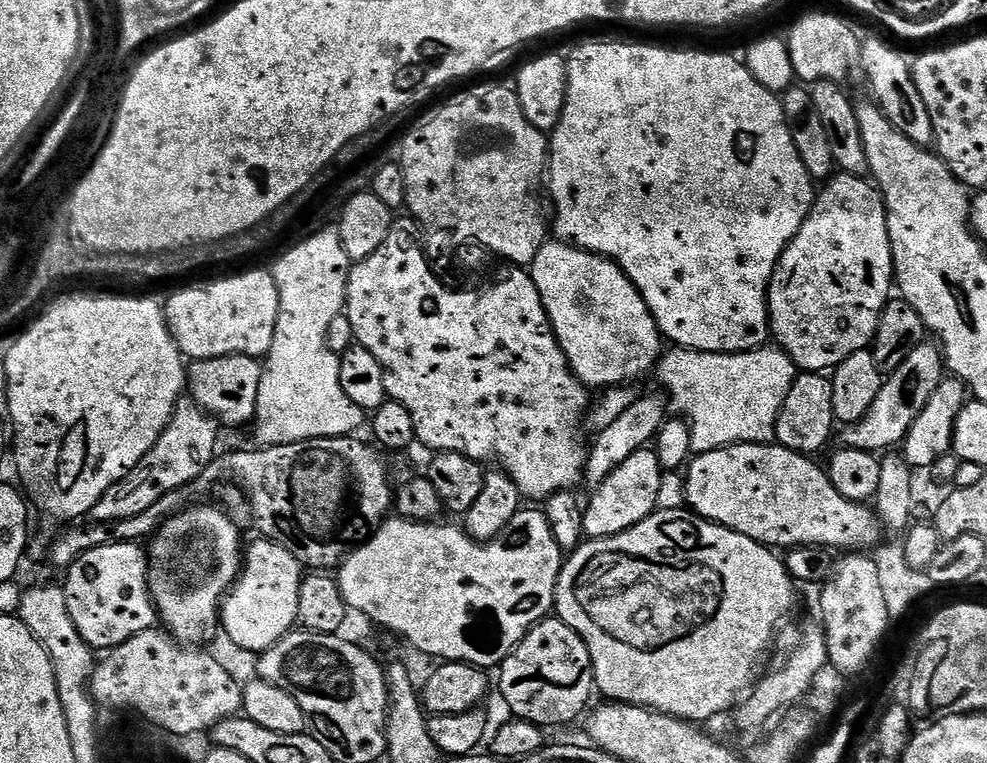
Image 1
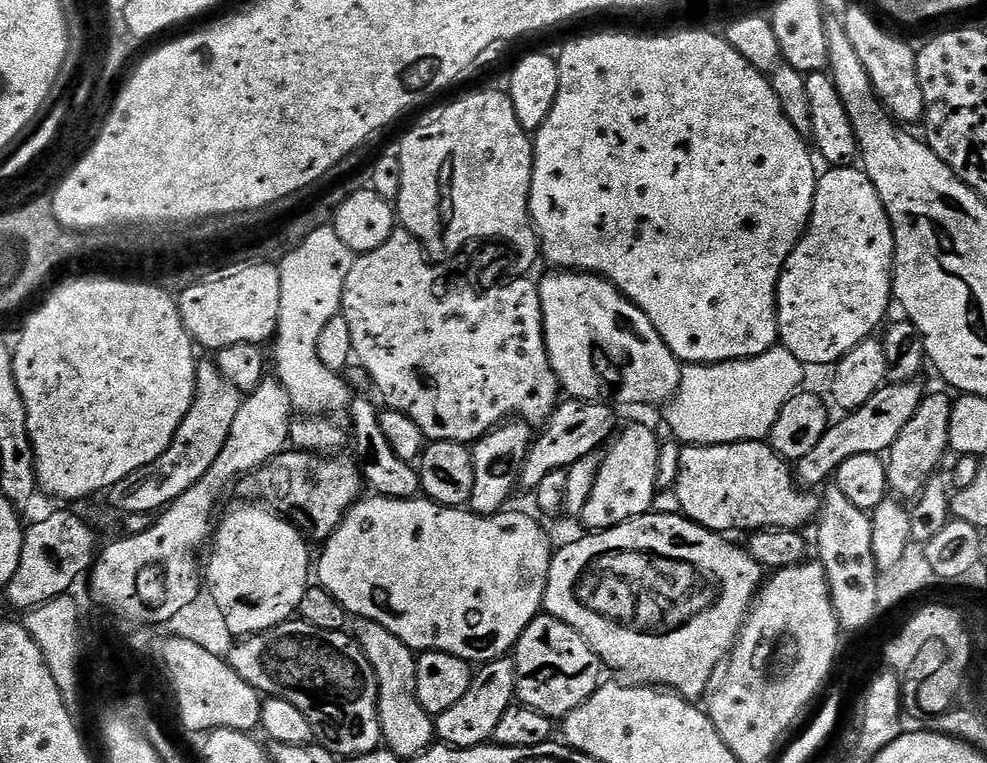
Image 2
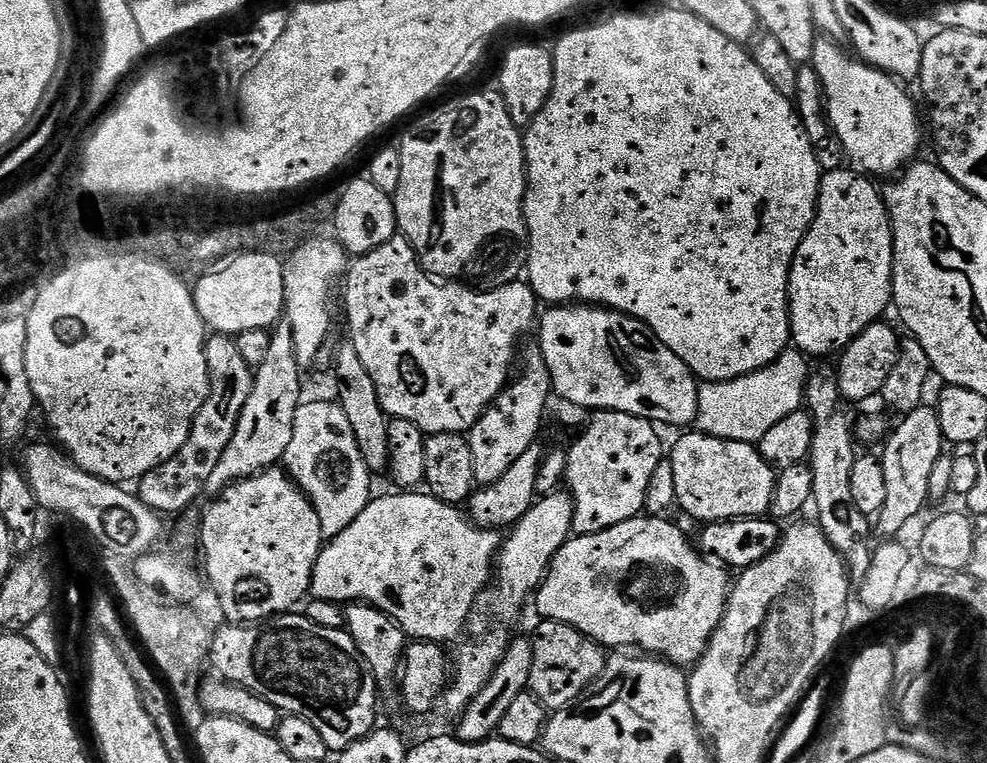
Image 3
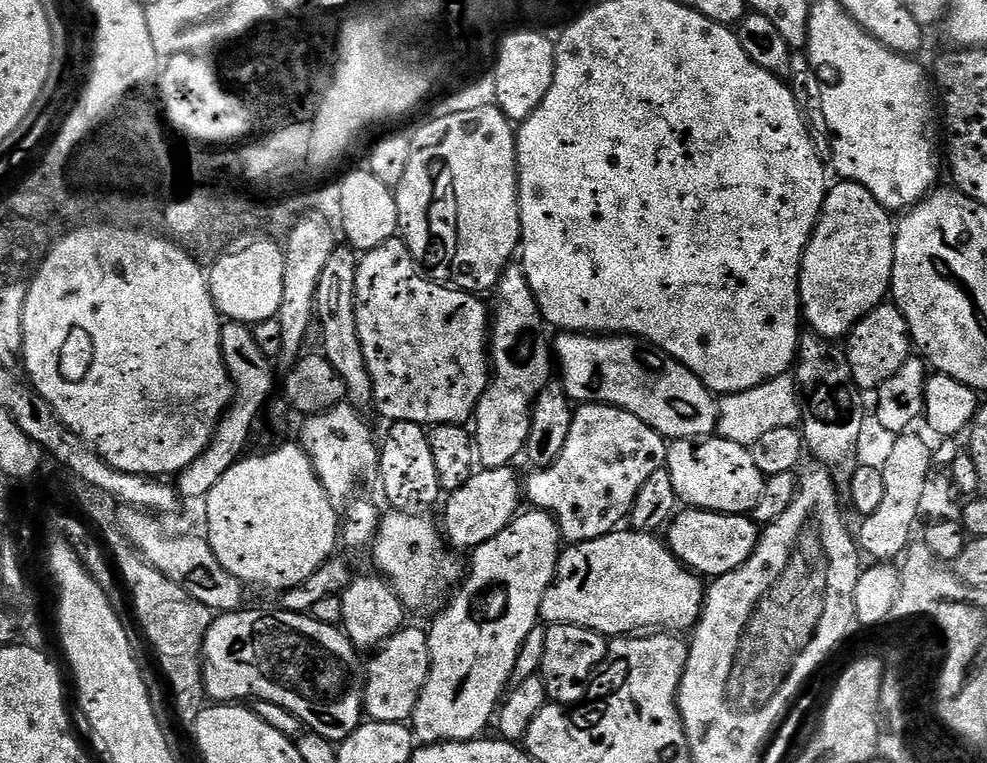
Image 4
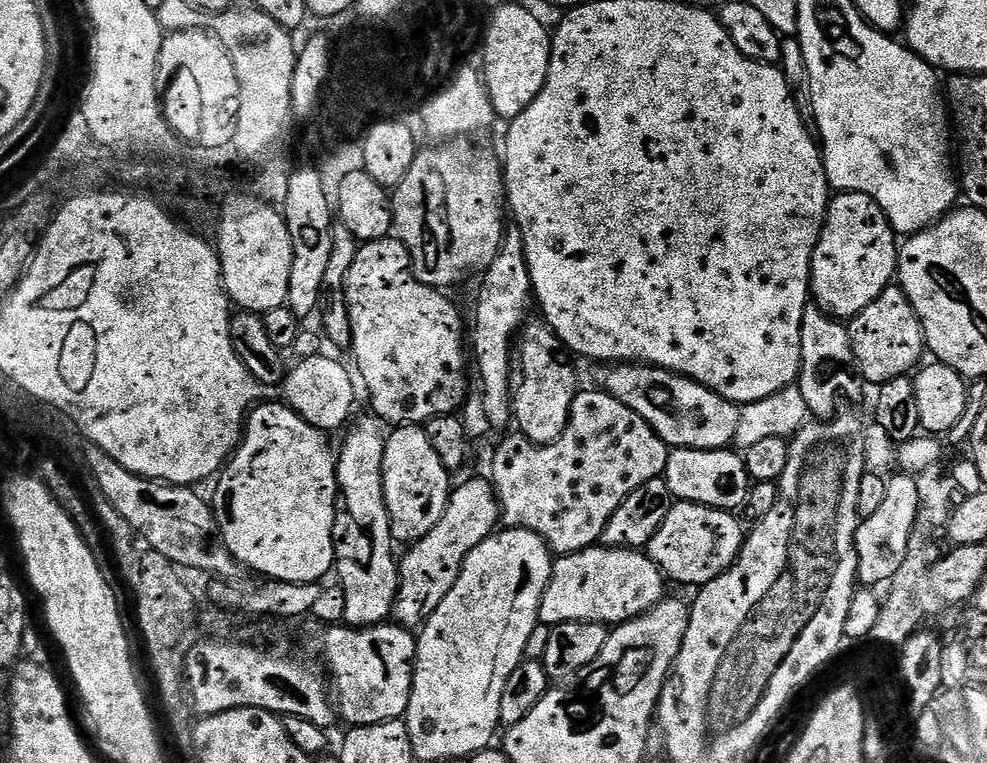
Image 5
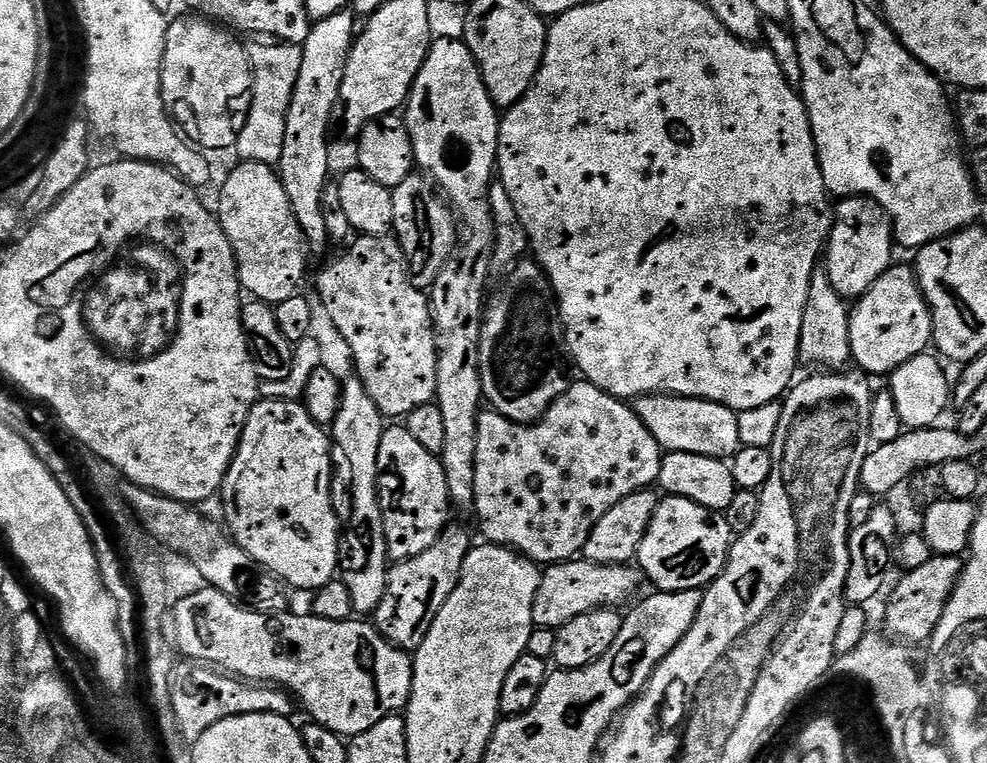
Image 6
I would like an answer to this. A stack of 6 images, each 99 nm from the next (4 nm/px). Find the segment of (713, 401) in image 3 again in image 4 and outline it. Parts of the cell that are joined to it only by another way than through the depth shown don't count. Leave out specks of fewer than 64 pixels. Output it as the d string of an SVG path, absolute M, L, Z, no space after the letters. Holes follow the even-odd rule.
M785 374L766 382L762 386L754 386L745 392L733 392L725 395L719 401L720 421L716 424L716 432L719 439L738 442L745 446L750 446L762 438L762 434L767 434L770 430L782 430L783 428L794 428L801 423L800 418L800 390L796 386L795 375Z

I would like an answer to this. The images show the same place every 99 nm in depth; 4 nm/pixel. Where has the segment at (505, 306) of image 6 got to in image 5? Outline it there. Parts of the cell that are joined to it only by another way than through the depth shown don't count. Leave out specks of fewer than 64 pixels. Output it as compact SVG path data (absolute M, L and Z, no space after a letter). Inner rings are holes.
M540 318L529 319L520 329L514 352L518 359L510 380L510 399L515 427L520 427L517 429L532 444L553 444L568 425L578 391L576 372L568 361L569 353L565 351L563 342L552 333L550 325Z

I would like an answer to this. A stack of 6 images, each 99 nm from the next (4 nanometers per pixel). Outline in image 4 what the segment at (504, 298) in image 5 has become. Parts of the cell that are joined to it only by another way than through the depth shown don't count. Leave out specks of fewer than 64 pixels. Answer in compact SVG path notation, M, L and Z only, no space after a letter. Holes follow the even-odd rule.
M519 263L509 264L500 273L494 295L496 305L493 303L490 308L490 379L474 413L474 447L481 469L509 467L512 459L527 449L532 406L554 376L549 329Z

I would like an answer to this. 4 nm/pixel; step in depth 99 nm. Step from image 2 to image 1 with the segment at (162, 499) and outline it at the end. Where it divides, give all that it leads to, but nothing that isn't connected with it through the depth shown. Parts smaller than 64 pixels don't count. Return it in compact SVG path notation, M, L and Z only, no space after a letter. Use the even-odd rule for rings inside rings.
M191 402L181 403L150 454L146 454L139 466L126 474L126 478L102 494L100 501L92 507L91 519L96 522L115 522L134 518L149 510L164 495L194 482L218 456L216 443L220 440L219 430L217 421L207 412Z

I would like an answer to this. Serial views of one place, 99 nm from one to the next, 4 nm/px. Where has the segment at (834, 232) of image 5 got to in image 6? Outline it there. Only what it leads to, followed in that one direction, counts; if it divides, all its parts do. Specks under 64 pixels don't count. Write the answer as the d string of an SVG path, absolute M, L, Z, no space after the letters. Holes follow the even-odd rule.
M866 196L841 199L834 208L832 230L826 245L826 267L838 294L845 298L859 298L892 267L894 233L887 212L878 202Z

